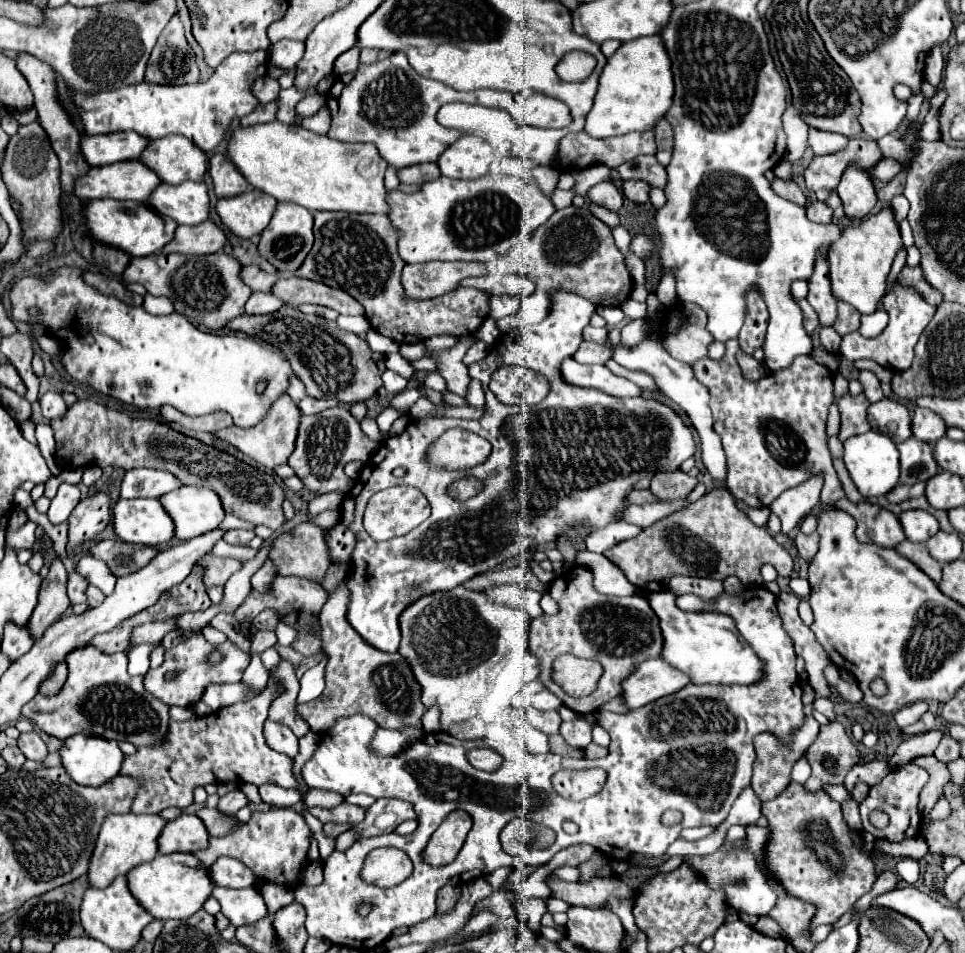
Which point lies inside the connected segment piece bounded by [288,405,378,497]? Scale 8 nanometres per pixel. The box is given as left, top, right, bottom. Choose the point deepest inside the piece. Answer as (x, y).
(326, 441)

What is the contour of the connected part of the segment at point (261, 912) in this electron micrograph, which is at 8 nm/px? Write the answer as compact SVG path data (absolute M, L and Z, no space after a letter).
M214 887L212 895L220 901L222 913L230 919L234 927L256 923L258 919L266 917L266 905L256 887L248 889L226 889L226 887Z

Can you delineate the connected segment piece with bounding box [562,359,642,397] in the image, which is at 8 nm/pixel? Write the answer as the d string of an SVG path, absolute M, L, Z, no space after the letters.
M564 359L562 377L572 385L594 387L614 397L642 397L638 385L614 375L606 365L580 365L574 359Z

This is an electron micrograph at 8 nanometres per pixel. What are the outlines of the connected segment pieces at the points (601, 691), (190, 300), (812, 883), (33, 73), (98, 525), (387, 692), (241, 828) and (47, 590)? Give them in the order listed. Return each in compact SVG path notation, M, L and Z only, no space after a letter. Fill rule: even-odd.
M576 565L574 569L564 571L558 575L552 583L548 593L558 603L560 611L556 615L540 615L532 619L530 623L530 653L540 663L540 675L538 679L554 693L558 695L566 707L580 715L594 713L600 705L608 703L610 699L618 697L622 693L620 683L644 661L650 657L660 657L662 651L662 633L658 627L658 617L648 605L648 599L642 595L632 597L614 597L614 595L602 595L594 591L594 575L590 575L590 569ZM562 655L584 655L584 659L596 659L600 661L604 673L600 677L598 689L588 695L574 699L566 695L552 679L550 679L550 665L552 661Z
M224 253L212 255L146 255L130 259L124 271L126 283L140 283L150 295L168 297L174 309L188 317L196 325L204 325L208 331L222 329L230 319L244 313L244 303L252 295L250 287L240 281L240 263Z
M790 783L776 799L762 803L762 815L768 819L770 839L766 843L766 871L774 875L774 881L788 893L802 901L808 901L816 907L814 919L810 923L810 931L814 931L818 925L830 925L836 923L846 911L852 909L856 899L872 891L876 871L870 855L864 855L854 841L854 837L860 833L846 827L842 819L840 803L832 801L824 791L806 791L800 783Z
M26 53L18 55L16 65L18 65L20 73L22 73L22 75L28 79L28 83L30 83L30 89L32 89L32 93L34 93L34 107L36 107L36 111L38 111L38 121L40 121L40 125L46 129L46 133L48 133L48 137L50 137L50 143L52 143L52 147L54 147L54 151L56 151L56 155L58 155L58 159L60 159L60 169L62 169L60 183L62 183L62 189L68 191L68 193L72 193L74 179L76 179L78 175L86 173L86 171L88 171L88 165L86 165L86 161L82 159L82 155L80 155L80 151L78 151L80 133L78 133L78 129L72 125L72 121L68 119L68 115L64 113L64 109L62 109L62 107L58 105L58 101L56 101L54 71L52 71L50 65L46 65L44 61L40 61L40 59L32 57L32 55L26 55Z
M96 493L80 501L68 519L68 551L74 551L84 541L94 539L110 521L110 497Z
M342 581L318 613L322 649L328 655L326 689L318 699L298 705L298 713L308 721L314 733L328 731L342 715L356 713L370 715L370 719L382 729L402 731L406 727L416 727L424 733L422 715L426 713L426 707L420 699L420 683L414 679L408 661L400 653L382 653L364 643L346 621L346 605L348 593Z
M270 809L266 813L252 813L248 823L236 825L236 829L224 837L210 837L210 845L202 851L196 851L194 855L206 869L220 855L234 857L250 867L258 879L266 879L274 885L294 891L302 883L304 872L308 869L309 846L310 829L306 827L306 821L300 813L296 813L294 809Z
M54 559L50 565L48 575L42 579L40 585L40 597L38 605L30 617L30 633L34 633L34 639L40 639L42 633L62 617L62 613L68 609L70 599L66 595L66 581L68 571L60 559Z

